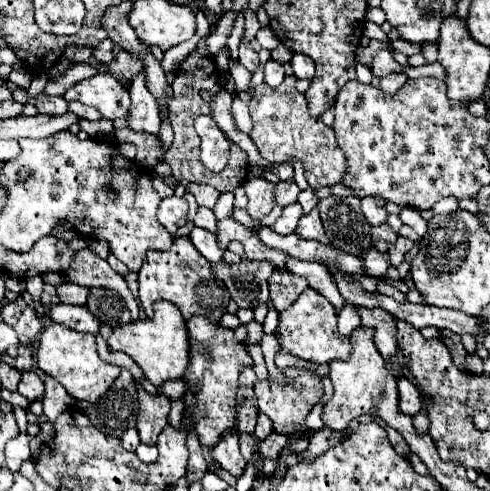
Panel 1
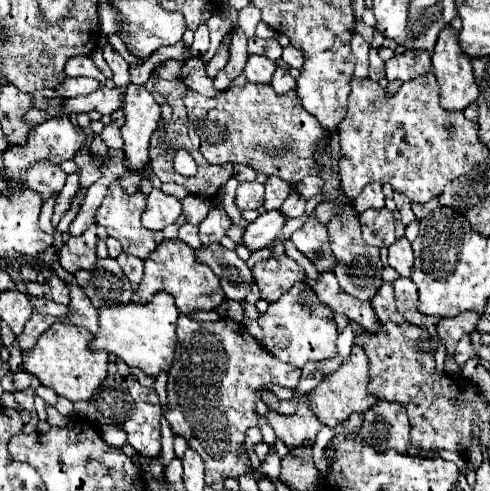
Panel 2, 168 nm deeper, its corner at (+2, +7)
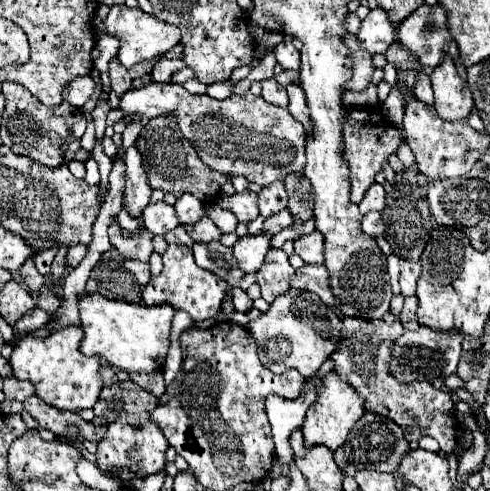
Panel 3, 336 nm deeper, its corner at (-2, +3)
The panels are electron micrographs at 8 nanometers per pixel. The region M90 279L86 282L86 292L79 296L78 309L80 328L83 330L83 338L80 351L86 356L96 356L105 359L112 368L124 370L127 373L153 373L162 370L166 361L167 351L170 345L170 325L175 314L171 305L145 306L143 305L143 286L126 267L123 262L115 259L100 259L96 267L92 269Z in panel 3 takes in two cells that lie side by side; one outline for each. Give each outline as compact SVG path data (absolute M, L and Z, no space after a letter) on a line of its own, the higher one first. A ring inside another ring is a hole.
M100 259L86 282L86 292L100 293L107 299L143 305L143 286L123 262L115 259Z
M85 292L78 299L83 338L80 351L105 359L112 368L127 373L153 373L162 370L170 345L170 325L175 314L171 305L145 306L107 299L100 293Z

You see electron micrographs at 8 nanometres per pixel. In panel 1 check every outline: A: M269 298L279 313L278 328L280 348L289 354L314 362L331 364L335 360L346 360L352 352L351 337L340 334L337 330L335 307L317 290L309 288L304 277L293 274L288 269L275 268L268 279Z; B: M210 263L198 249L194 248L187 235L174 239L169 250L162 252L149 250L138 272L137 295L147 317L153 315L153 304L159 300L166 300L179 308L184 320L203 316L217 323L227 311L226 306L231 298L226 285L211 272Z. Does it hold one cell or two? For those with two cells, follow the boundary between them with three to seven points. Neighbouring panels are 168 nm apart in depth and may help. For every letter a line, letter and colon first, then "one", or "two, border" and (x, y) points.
A: two, border (308, 288), (293, 302), (279, 313)
B: one

